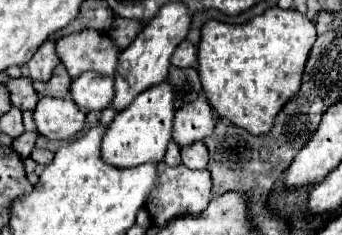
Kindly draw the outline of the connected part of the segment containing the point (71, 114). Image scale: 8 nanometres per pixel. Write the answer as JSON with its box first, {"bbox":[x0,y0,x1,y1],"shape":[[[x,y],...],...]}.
{"bbox":[34,98,86,140],"shape":[[[40,98],[34,110],[34,122],[42,136],[50,140],[68,140],[84,126],[86,114],[72,102],[60,98]]]}

